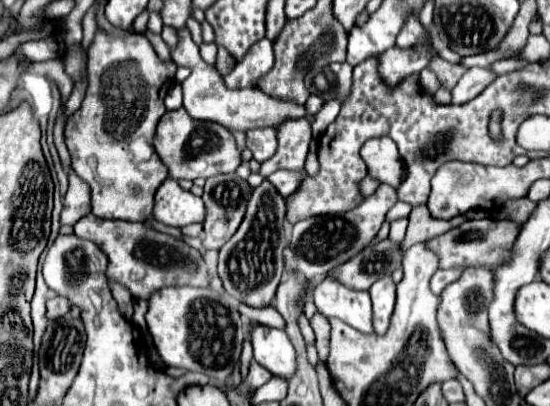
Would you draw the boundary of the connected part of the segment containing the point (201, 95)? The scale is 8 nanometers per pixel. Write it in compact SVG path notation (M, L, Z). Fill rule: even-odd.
M186 27L180 29L182 45L174 49L172 61L176 65L186 65L192 69L192 75L182 83L184 91L184 109L192 119L214 121L224 125L228 131L246 131L250 127L272 127L280 117L306 117L306 109L300 105L290 105L290 101L274 101L274 97L262 93L260 89L228 89L222 75L214 65L202 61L198 45L192 41Z

